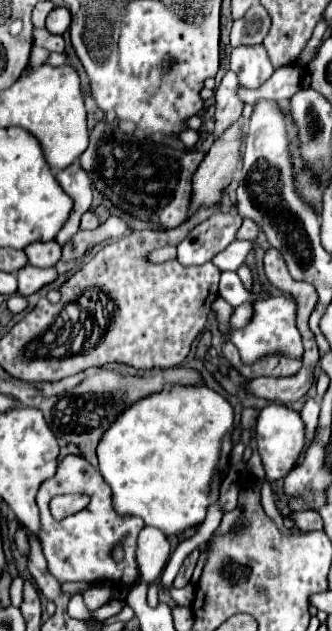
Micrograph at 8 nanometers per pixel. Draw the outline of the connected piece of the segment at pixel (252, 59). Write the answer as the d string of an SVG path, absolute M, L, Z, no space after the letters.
M264 45L234 47L230 57L230 69L238 75L240 85L248 89L260 87L274 73Z

